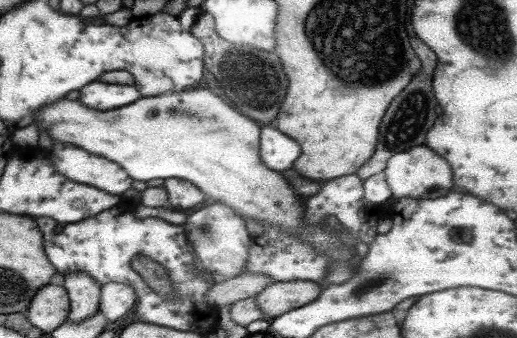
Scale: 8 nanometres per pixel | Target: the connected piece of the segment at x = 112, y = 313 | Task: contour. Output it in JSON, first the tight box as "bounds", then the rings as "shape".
{"bounds":[98,282,135,322],"shape":[[[107,282],[101,285],[98,311],[108,322],[121,318],[123,314],[132,312],[135,302],[135,292],[127,284],[121,282]]]}

